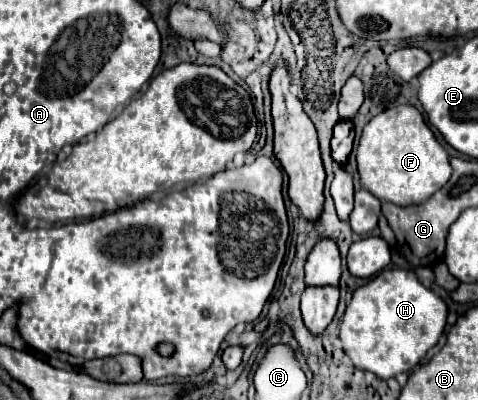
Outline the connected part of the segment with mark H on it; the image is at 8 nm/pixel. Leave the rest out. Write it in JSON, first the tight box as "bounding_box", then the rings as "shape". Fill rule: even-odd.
{"bounding_box":[340,269,448,379],"shape":[[[384,269],[372,281],[354,291],[352,301],[340,323],[340,339],[344,343],[344,351],[350,355],[352,363],[358,369],[372,371],[380,379],[390,379],[398,373],[408,373],[410,369],[414,369],[420,359],[438,343],[446,327],[446,315],[448,307],[442,297],[438,297],[432,289],[424,287],[412,269]]]}

